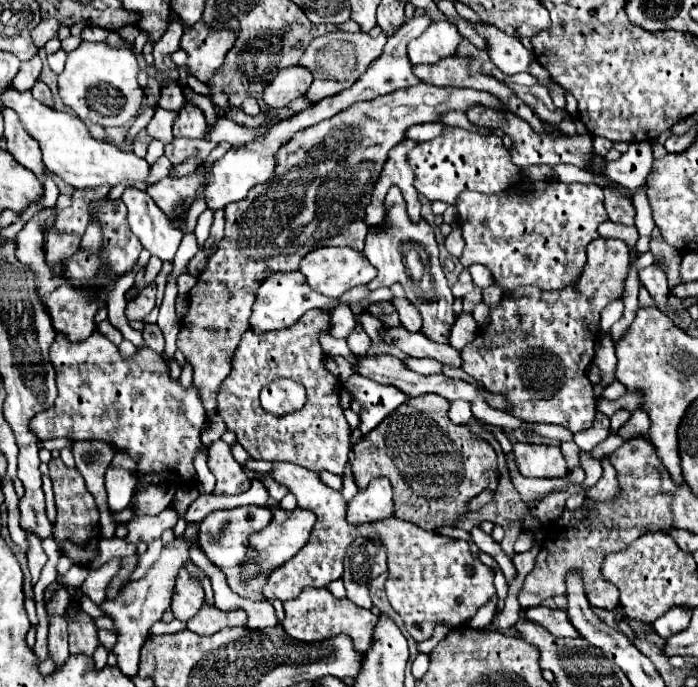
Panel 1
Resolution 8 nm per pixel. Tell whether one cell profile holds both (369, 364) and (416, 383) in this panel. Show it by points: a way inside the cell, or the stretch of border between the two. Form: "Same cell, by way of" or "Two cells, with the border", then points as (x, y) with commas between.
Same cell, by way of (394, 373)

